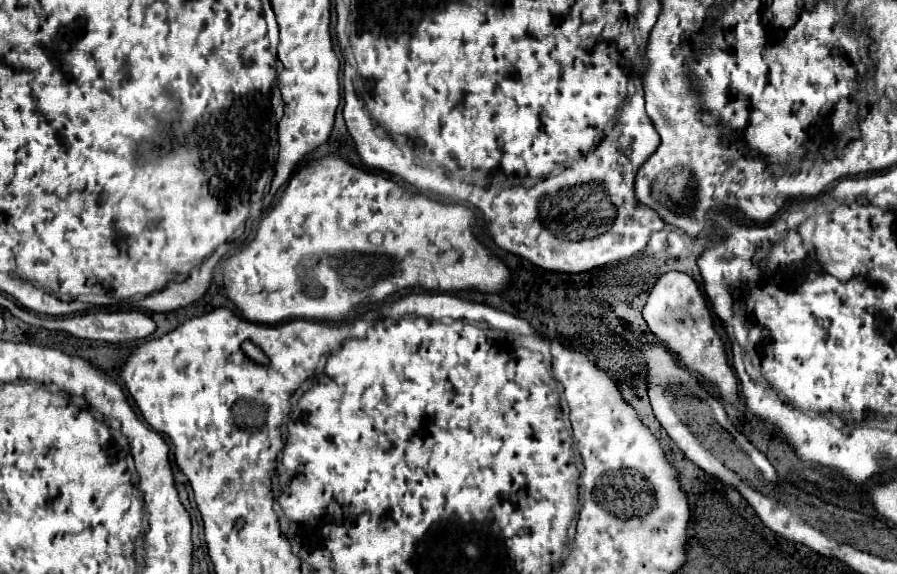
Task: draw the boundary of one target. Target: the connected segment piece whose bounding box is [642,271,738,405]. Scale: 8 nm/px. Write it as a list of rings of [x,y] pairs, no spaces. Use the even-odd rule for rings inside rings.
[[[670,271],[658,277],[656,285],[652,287],[648,301],[642,309],[642,317],[648,323],[648,329],[672,351],[680,357],[680,363],[690,371],[702,373],[708,381],[716,383],[722,397],[732,405],[738,403],[736,397],[736,377],[726,363],[724,343],[716,335],[712,327],[712,315],[704,295],[700,293],[696,281],[686,273]]]

